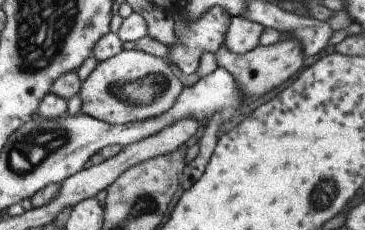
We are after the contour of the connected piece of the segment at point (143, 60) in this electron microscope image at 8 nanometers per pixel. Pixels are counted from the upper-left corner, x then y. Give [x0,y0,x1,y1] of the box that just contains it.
[77,50,182,125]

